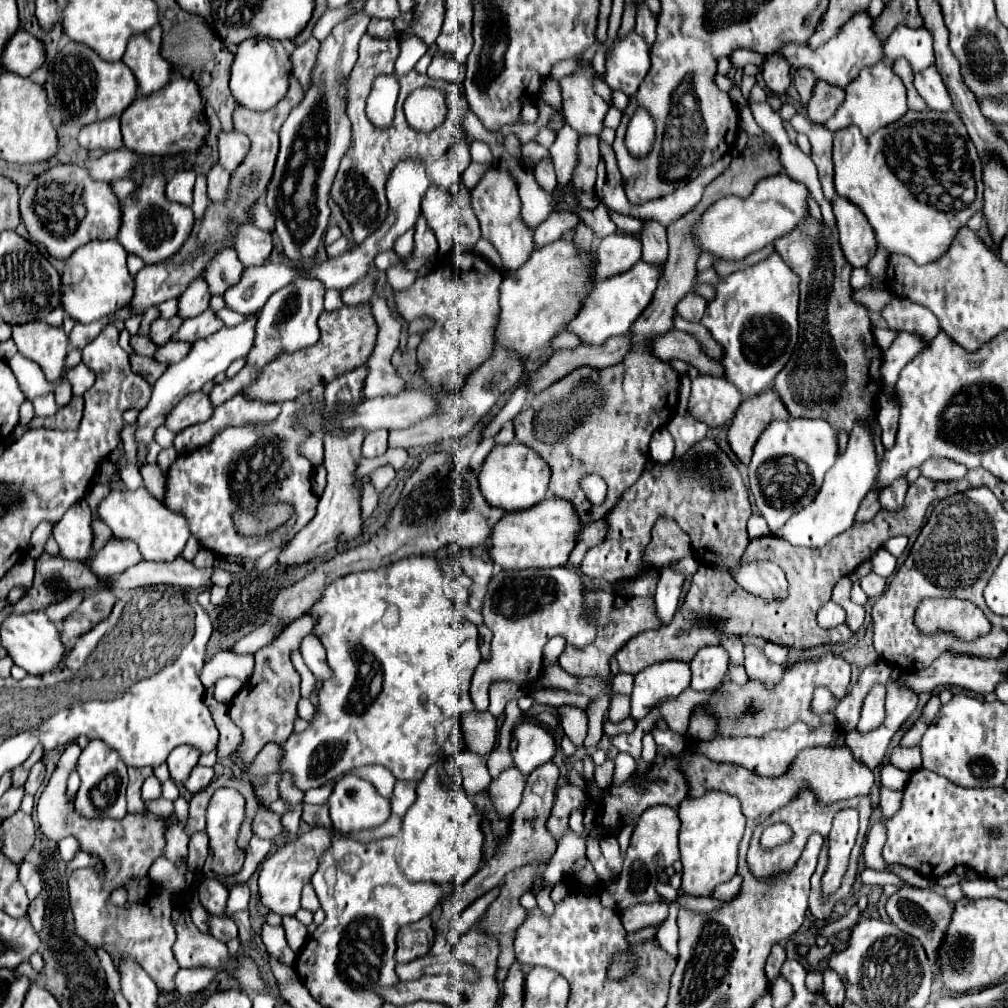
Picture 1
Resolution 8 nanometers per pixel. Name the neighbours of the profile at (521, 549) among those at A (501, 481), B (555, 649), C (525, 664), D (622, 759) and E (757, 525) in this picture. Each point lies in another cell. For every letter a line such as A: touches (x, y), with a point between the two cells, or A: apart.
A: touches (529, 507)
B: apart
C: touches (531, 568)
D: apart
E: apart

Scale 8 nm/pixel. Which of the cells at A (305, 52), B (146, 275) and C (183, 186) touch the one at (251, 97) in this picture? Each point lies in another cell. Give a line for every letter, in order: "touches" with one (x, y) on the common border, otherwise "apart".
A: touches (290, 63)
B: touches (270, 107)
C: apart

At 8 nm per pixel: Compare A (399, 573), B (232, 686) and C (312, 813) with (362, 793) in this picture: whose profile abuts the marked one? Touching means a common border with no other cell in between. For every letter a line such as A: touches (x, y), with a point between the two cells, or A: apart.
A: touches (343, 774)
B: apart
C: touches (329, 816)

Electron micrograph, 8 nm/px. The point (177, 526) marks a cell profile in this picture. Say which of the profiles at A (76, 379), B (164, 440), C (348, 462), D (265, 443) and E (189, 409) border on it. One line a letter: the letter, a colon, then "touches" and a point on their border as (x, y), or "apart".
A: apart
B: apart
C: apart
D: touches (180, 512)
E: apart

